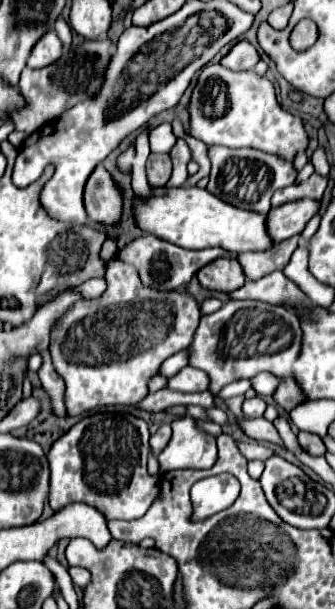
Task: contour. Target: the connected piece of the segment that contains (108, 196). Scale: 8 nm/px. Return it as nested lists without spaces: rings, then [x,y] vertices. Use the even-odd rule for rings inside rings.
[[[99,164],[85,184],[85,210],[93,222],[115,224],[121,216],[121,192],[109,172]]]

